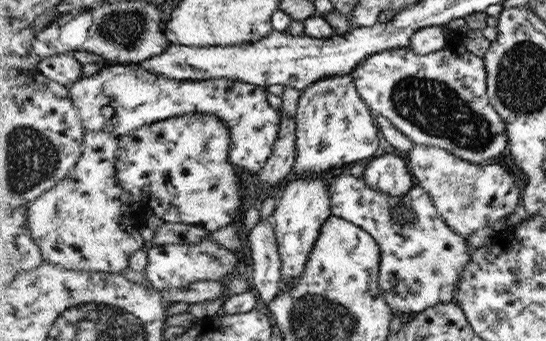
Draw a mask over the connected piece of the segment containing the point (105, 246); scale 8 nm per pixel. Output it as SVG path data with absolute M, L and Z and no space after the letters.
M88 132L84 145L84 155L82 156L80 163L77 164L77 167L52 191L45 193L45 196L39 197L36 201L29 203L27 208L30 221L30 232L32 233L33 239L41 246L47 262L52 264L55 263L55 265L71 270L123 273L123 271L129 267L133 253L137 253L139 249L145 249L147 241L145 241L145 237L143 237L143 229L145 229L145 227L149 227L149 225L147 225L145 206L143 202L133 196L131 192L125 190L125 188L118 182L118 154L120 143L121 136L115 133Z

